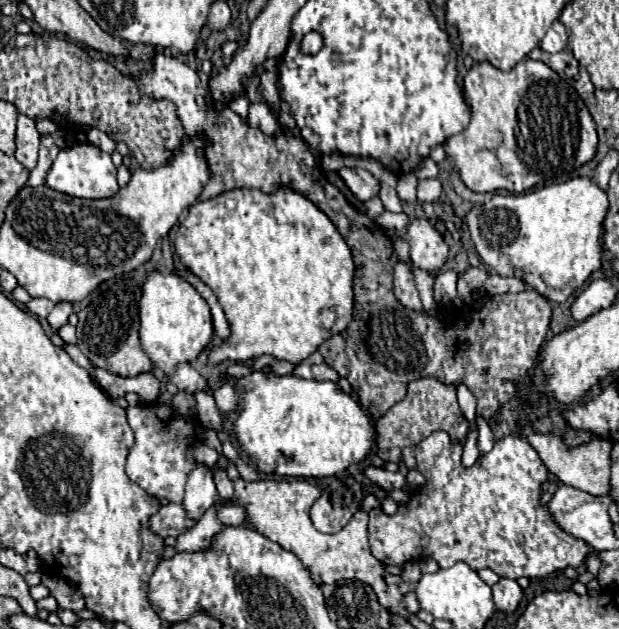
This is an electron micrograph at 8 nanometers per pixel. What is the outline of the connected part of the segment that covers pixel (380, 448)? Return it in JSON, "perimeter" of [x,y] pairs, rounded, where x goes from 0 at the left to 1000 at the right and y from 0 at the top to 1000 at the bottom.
{"perimeter":[[[682,599],[659,609],[656,631],[640,641],[620,663],[607,669],[607,723],[617,733],[643,736],[653,711],[672,711],[701,685],[721,685],[733,701],[750,704],[756,669],[737,638],[737,615],[708,606],[704,599]]]}

